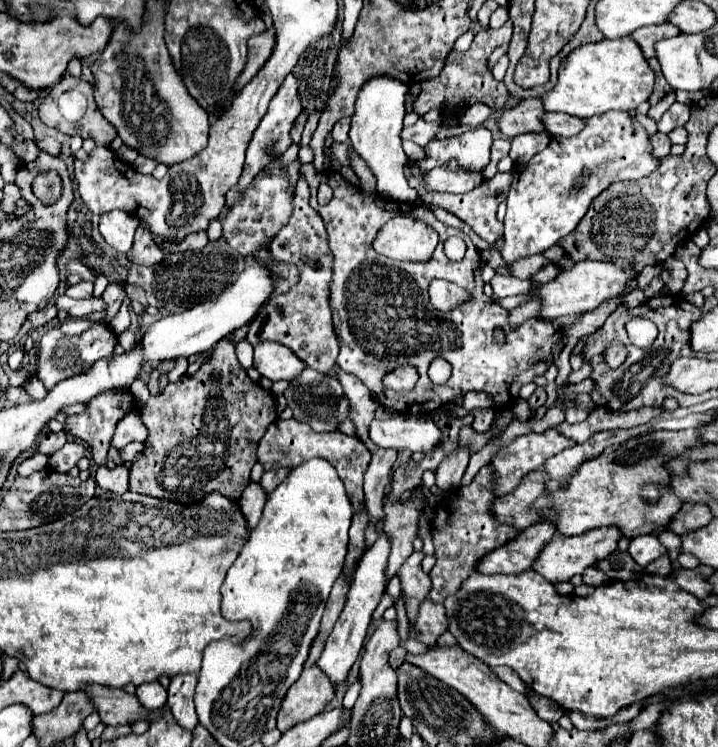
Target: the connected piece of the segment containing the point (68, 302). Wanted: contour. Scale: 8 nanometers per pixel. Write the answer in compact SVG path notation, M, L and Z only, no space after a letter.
M59 295L57 297L57 309L65 309L71 317L89 317L93 313L101 313L107 309L105 301L103 299L95 299L95 297L89 297L89 299L71 299L67 295Z

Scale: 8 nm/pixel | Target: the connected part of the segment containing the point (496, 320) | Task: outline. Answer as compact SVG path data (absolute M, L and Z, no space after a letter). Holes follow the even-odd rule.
M303 165L301 173L311 187L311 207L321 213L321 219L327 229L331 253L333 253L333 281L329 307L333 313L333 329L339 339L339 357L337 365L359 377L377 401L395 411L413 415L413 405L419 405L423 413L431 413L441 405L455 401L467 391L487 393L499 409L507 409L519 397L519 389L525 383L533 381L533 375L543 375L551 363L551 345L555 339L561 339L559 329L549 329L549 323L541 319L529 319L519 329L511 331L507 327L507 311L489 297L483 295L481 281L481 259L479 251L471 239L453 227L443 225L437 217L419 205L401 207L397 201L385 201L379 193L365 193L359 187L345 181L339 173L317 173L313 165ZM327 183L333 189L333 199L329 205L321 207L317 203L317 187ZM395 213L407 213L429 223L439 233L439 247L427 263L399 263L387 257L381 257L371 247L377 231L385 221ZM457 235L467 243L467 253L461 261L451 261L443 253L443 243L447 237ZM431 279L445 279L457 283L469 291L471 299L453 311L441 313L429 303L427 285ZM495 329L503 329L505 343L495 343ZM409 333L413 339L409 339ZM441 357L451 363L453 373L445 385L433 385L427 377L429 363ZM397 365L417 367L419 381L415 389L409 391L391 391L383 387L383 375L397 369Z

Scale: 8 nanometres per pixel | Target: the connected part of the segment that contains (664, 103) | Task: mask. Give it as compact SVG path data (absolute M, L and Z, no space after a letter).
M669 91L657 105L651 105L651 109L649 109L649 117L659 119L659 117L661 117L673 103L675 103L675 91Z

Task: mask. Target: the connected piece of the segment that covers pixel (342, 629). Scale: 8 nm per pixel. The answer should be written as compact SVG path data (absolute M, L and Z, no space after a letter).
M379 535L375 545L369 551L365 551L365 557L361 557L359 567L351 581L347 603L345 603L331 635L325 641L321 657L315 663L323 673L327 673L329 681L333 681L333 687L341 685L347 679L349 669L353 667L353 663L359 657L359 651L361 651L365 635L367 635L367 627L371 623L371 613L375 611L375 607L379 605L379 601L385 593L385 573L383 571L387 567L387 557L389 557L389 539L385 535Z

